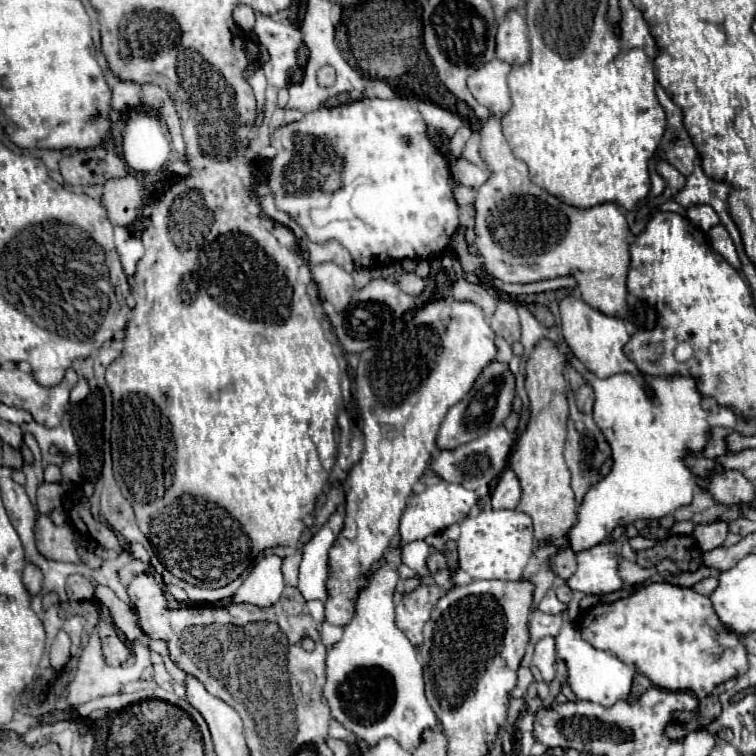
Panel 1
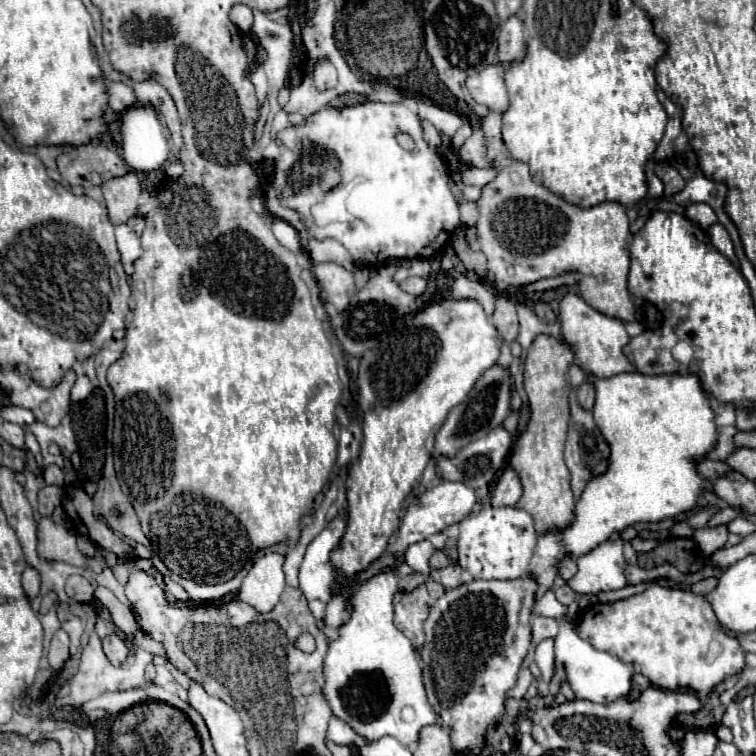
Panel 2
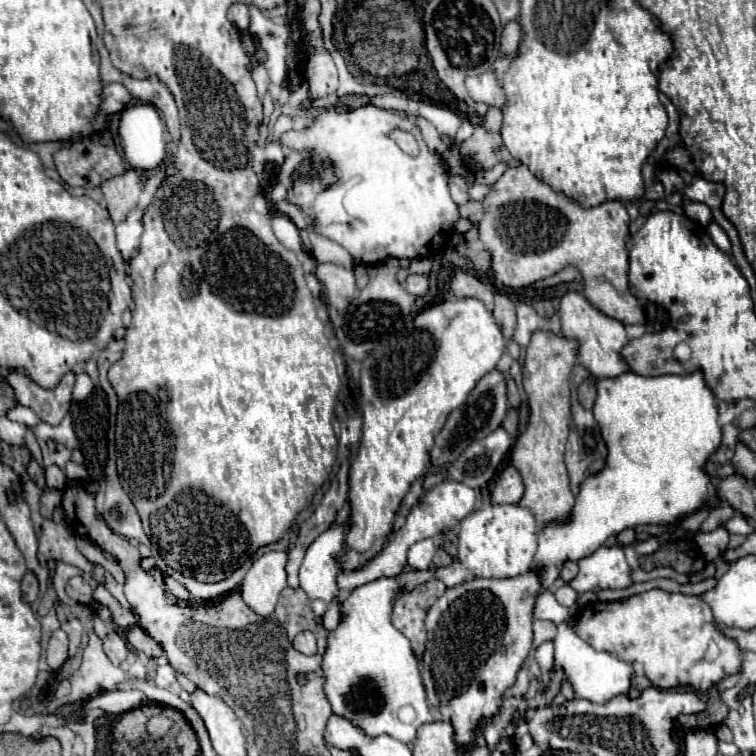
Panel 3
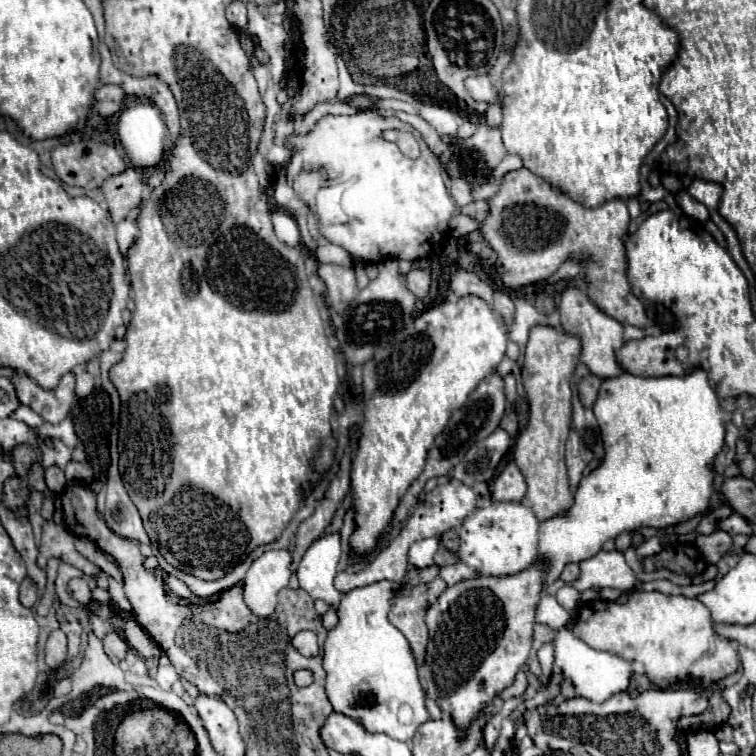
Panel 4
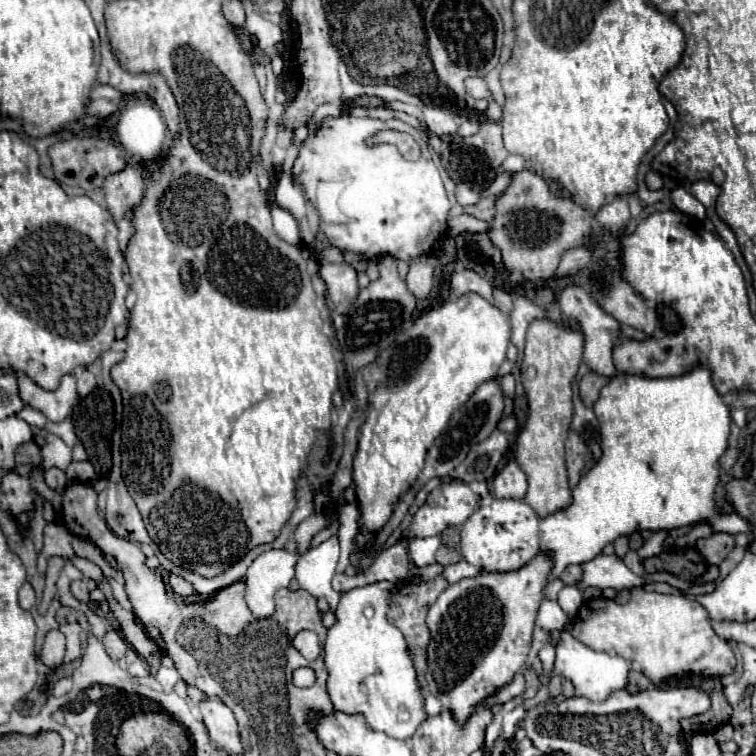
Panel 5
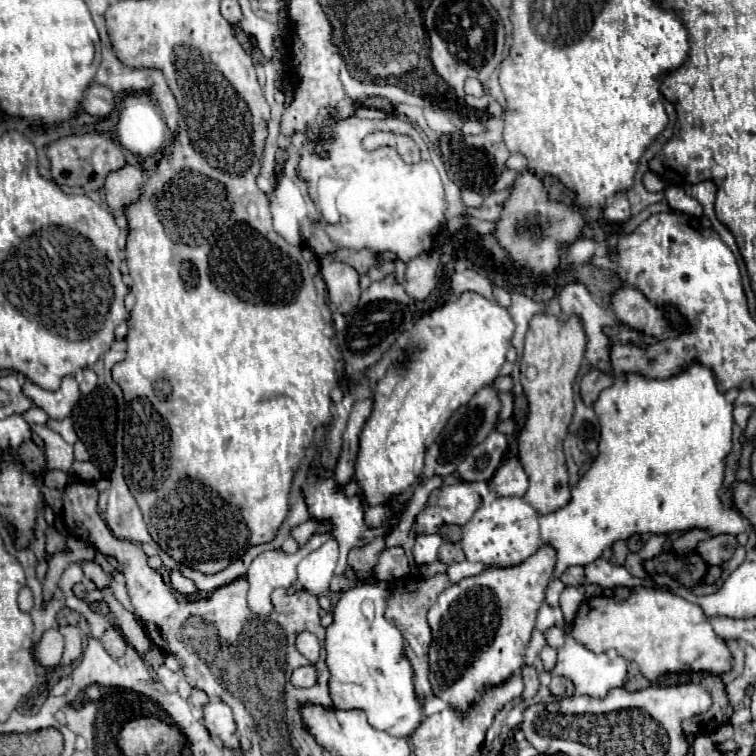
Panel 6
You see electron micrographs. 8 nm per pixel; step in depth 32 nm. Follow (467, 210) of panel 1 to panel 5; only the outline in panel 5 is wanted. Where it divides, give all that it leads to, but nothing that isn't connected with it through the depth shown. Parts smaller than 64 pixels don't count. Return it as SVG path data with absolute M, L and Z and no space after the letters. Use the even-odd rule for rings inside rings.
M482 198L474 206L466 206L464 212L470 216L476 216L478 220L490 220L494 216L494 200L496 198Z

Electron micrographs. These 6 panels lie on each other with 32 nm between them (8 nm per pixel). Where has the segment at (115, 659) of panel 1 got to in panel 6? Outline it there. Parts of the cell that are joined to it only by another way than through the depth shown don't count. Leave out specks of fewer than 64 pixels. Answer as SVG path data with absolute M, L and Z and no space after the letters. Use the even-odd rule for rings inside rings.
M110 628L110 630L104 632L104 636L102 636L102 644L104 644L106 652L108 652L112 658L120 658L120 656L124 656L124 652L126 652L126 648L128 648L124 636L122 636L118 630L114 630L114 628Z

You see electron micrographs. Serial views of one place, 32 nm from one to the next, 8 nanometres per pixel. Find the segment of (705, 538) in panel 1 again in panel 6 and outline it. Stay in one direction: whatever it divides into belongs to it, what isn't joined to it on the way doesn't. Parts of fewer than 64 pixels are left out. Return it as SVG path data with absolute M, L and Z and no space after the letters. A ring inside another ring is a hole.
M718 534L718 536L710 536L702 542L698 542L698 554L706 560L706 564L714 566L714 564L722 564L726 562L734 550L736 550L738 542L736 542L736 536L732 534Z

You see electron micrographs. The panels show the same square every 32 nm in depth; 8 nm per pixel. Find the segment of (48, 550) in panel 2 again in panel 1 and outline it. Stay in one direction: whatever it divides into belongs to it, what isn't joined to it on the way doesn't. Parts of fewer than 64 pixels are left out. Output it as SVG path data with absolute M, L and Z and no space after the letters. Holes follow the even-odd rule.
M40 514L34 524L34 536L42 556L62 562L80 562L72 530L68 526L56 526L48 516Z

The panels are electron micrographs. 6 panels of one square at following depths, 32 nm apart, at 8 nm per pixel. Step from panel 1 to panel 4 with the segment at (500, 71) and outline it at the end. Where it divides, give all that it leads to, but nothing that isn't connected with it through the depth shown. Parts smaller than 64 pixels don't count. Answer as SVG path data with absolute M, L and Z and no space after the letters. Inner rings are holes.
M488 74L474 76L466 80L466 88L470 96L478 102L488 102L488 104L500 104L500 92L494 88L492 80Z

